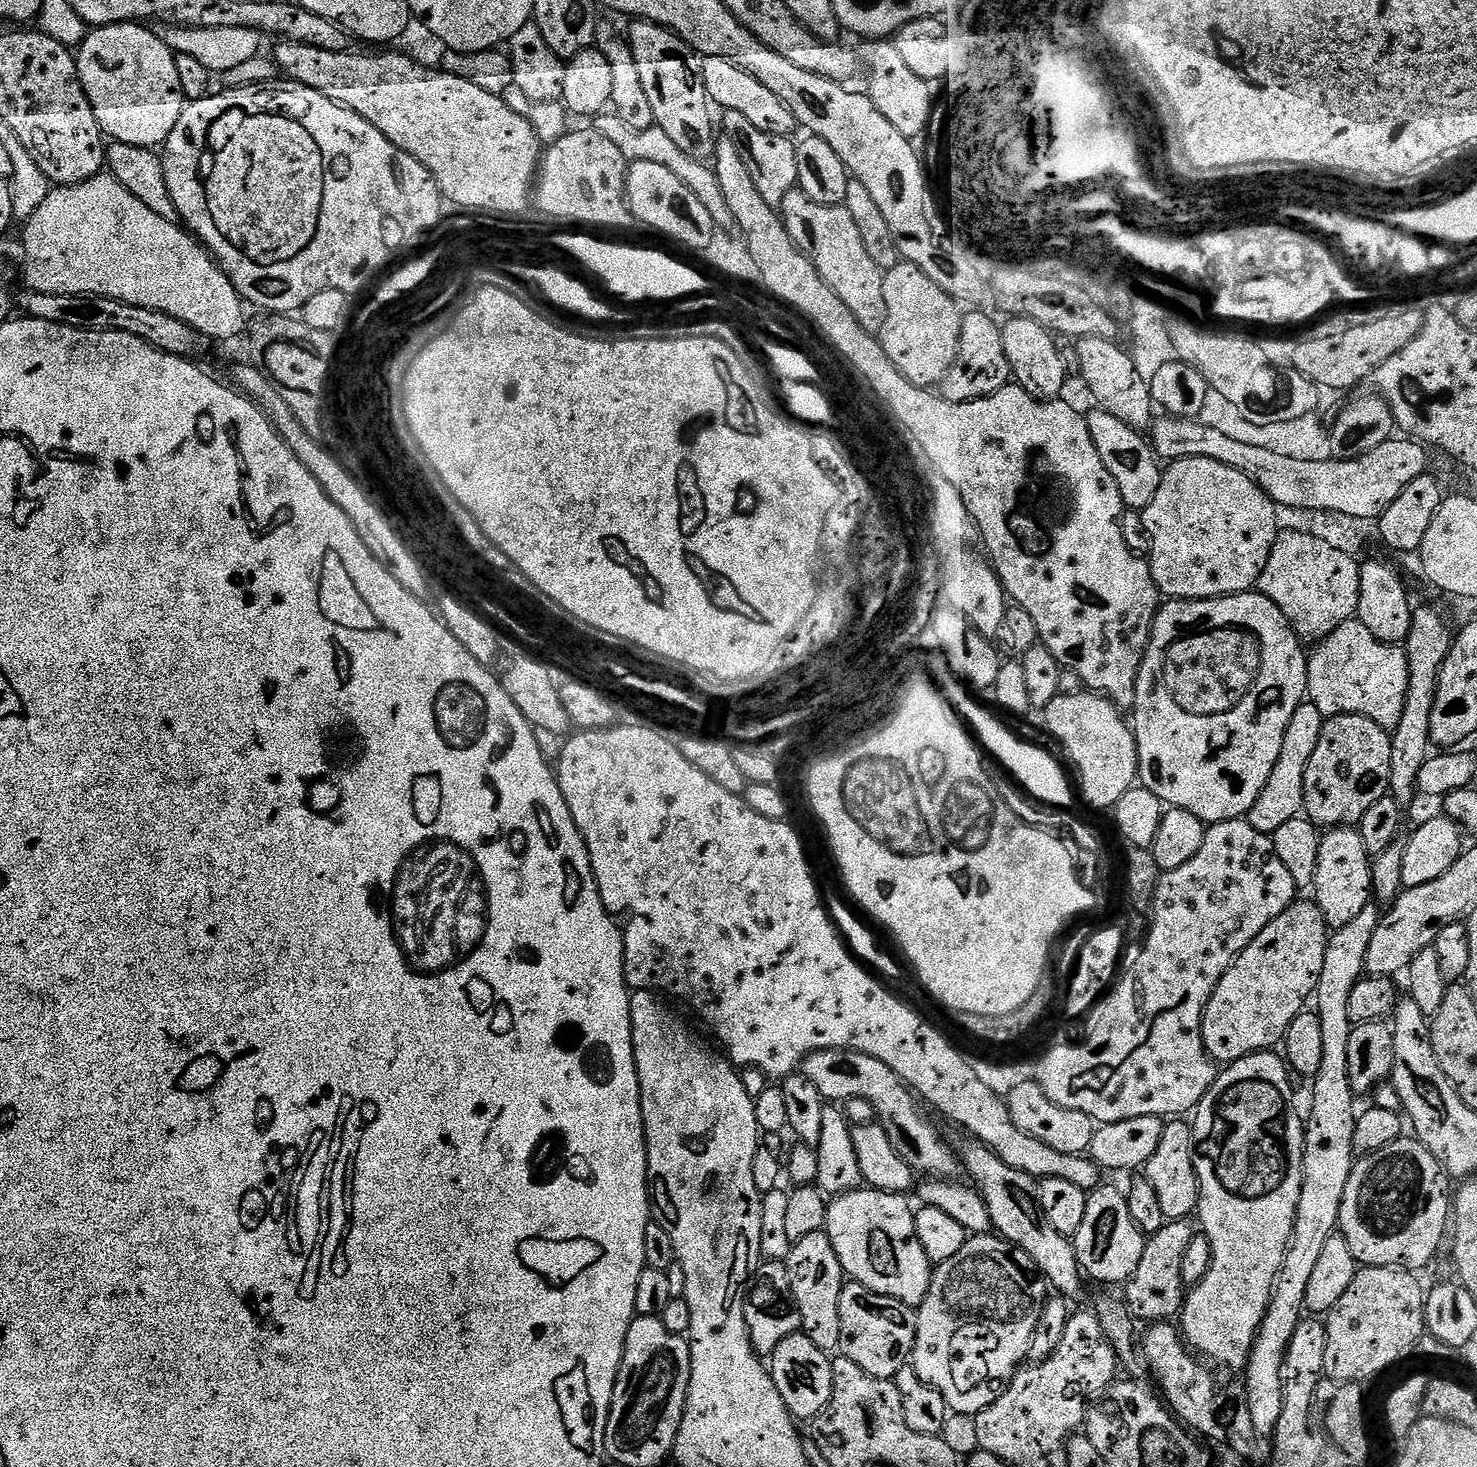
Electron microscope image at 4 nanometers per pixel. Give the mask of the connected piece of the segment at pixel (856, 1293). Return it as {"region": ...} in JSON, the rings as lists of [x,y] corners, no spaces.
{"region":[[[855,1282],[845,1283],[838,1302],[842,1314],[842,1338],[839,1351],[854,1366],[862,1366],[874,1378],[892,1380],[909,1363],[916,1345],[916,1312],[889,1296],[874,1294],[866,1286]]]}

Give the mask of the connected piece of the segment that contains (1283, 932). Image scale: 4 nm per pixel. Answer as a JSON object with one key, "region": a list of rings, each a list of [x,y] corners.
{"region":[[[1300,898],[1282,910],[1282,914],[1278,914],[1278,918],[1274,918],[1274,922],[1270,922],[1270,926],[1266,926],[1266,930],[1242,950],[1236,963],[1218,982],[1202,1018],[1202,1042],[1217,1065],[1227,1066],[1255,1052],[1267,1052],[1283,1041],[1290,1022],[1294,1022],[1299,1012],[1305,1011],[1307,1004],[1304,1003],[1313,999],[1322,974],[1329,935],[1330,929],[1322,910],[1311,899]]]}

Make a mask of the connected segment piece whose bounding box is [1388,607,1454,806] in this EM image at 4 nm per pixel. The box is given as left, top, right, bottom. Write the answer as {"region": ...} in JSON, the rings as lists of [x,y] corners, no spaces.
{"region":[[[1417,607],[1412,614],[1410,634],[1406,641],[1409,662],[1409,690],[1406,692],[1405,709],[1402,710],[1396,728],[1391,729],[1392,749],[1390,750],[1390,795],[1401,804],[1408,806],[1416,792],[1418,773],[1428,761],[1433,747],[1430,738],[1430,710],[1434,710],[1434,694],[1440,677],[1440,667],[1452,645],[1453,629],[1448,629],[1444,616],[1432,608]]]}

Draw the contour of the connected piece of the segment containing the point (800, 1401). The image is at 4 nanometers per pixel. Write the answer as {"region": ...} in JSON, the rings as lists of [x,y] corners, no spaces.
{"region":[[[795,1332],[778,1344],[770,1357],[772,1381],[778,1386],[788,1412],[800,1422],[811,1421],[826,1408],[833,1392],[833,1368],[829,1353],[815,1346],[802,1332]]]}

